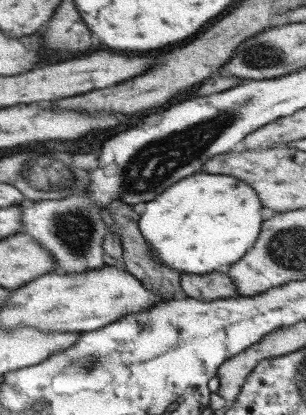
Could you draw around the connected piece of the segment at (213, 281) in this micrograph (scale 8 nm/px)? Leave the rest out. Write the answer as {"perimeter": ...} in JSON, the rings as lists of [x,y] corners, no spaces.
{"perimeter":[[[212,272],[204,275],[181,274],[182,296],[205,302],[237,296],[234,282],[227,273]]]}

